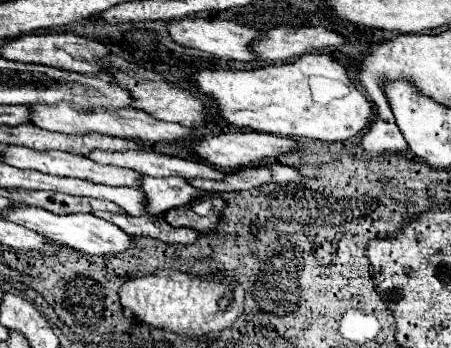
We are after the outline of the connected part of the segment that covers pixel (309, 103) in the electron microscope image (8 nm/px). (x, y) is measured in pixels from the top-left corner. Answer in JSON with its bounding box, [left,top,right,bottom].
[192,53,374,141]

